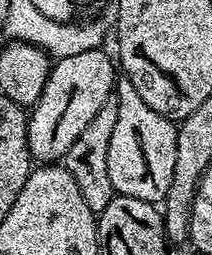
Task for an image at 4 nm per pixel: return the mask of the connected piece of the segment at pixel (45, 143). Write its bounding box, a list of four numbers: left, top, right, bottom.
[27,49,117,165]

